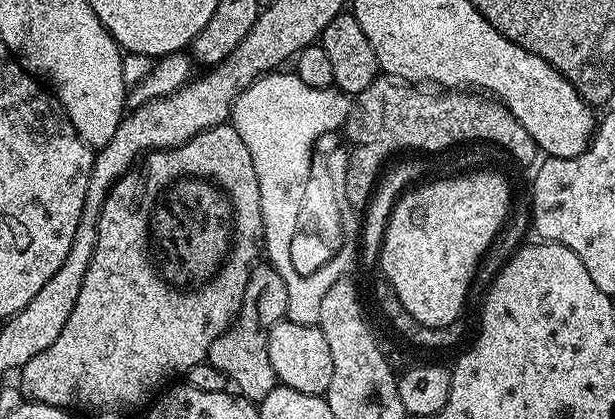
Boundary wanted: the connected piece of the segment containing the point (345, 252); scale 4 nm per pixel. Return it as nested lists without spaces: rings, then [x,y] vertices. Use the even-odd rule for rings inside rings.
[[[273,71],[265,73],[265,75],[257,77],[249,86],[246,86],[242,92],[237,94],[232,105],[230,123],[238,131],[238,135],[242,135],[242,143],[246,143],[246,147],[250,151],[250,159],[254,159],[254,175],[258,175],[258,191],[260,192],[260,206],[262,207],[262,223],[264,224],[264,235],[262,238],[262,249],[266,254],[267,260],[272,268],[278,271],[278,275],[282,275],[282,283],[286,283],[286,295],[288,296],[288,315],[287,320],[294,323],[302,323],[303,325],[316,325],[320,320],[320,308],[317,305],[310,305],[310,301],[314,301],[310,295],[316,295],[318,291],[324,289],[316,289],[314,285],[320,287],[334,287],[334,283],[338,283],[338,275],[341,270],[349,266],[352,252],[358,245],[358,221],[354,216],[352,204],[346,199],[346,187],[344,186],[344,170],[346,168],[346,157],[343,152],[337,151],[334,155],[328,155],[320,161],[318,151],[314,151],[314,147],[318,147],[318,143],[330,143],[328,132],[336,129],[340,125],[340,120],[347,115],[351,109],[354,109],[347,96],[341,93],[339,89],[333,87],[331,89],[319,89],[318,87],[309,87],[307,83],[302,83],[302,79],[298,79],[295,71]]]

